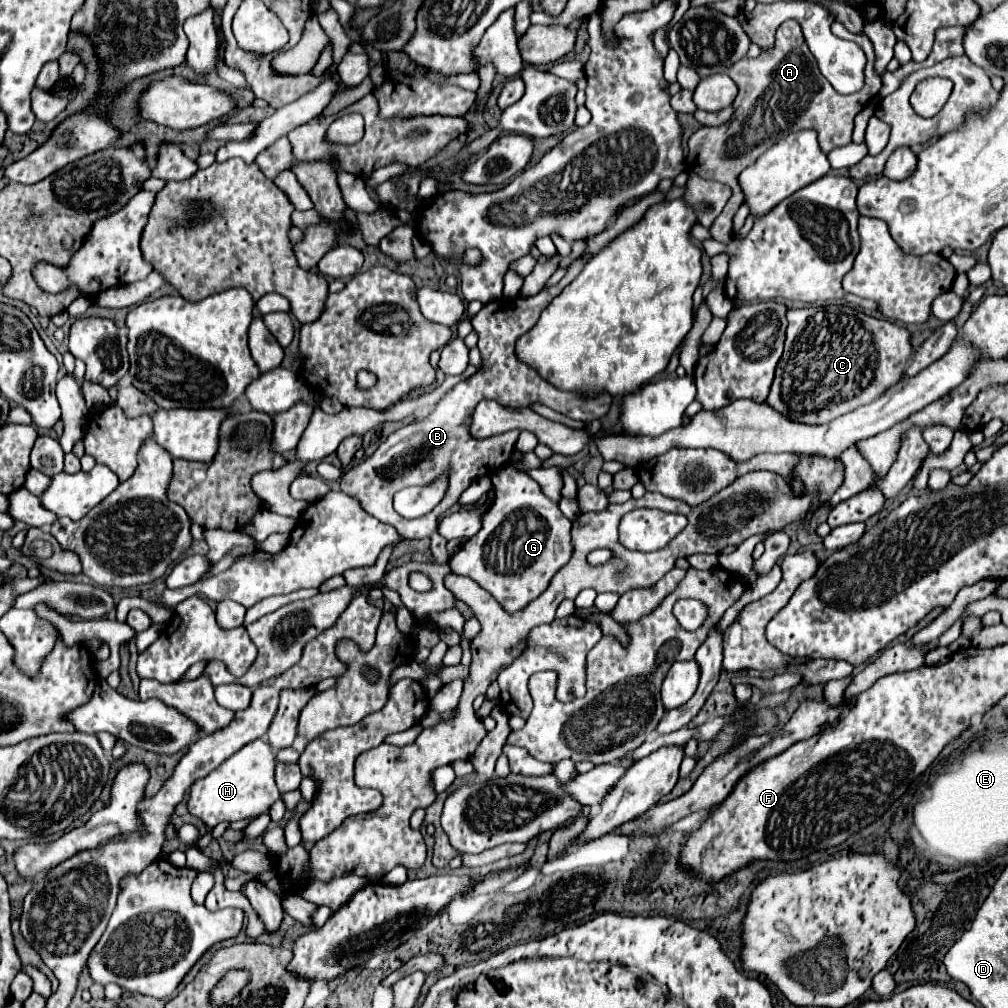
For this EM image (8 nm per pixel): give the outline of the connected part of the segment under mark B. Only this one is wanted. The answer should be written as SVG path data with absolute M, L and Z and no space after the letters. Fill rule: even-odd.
M588 254L576 258L568 266L566 276L556 286L542 290L536 296L498 298L498 302L488 302L478 314L474 314L472 326L478 332L478 348L480 348L480 356L482 356L482 366L470 378L458 382L436 404L432 414L428 414L420 422L412 422L412 424L396 430L394 434L390 434L370 458L352 466L340 480L340 488L348 496L358 498L360 506L368 514L378 518L380 522L392 524L400 532L400 536L404 536L408 540L430 538L430 550L435 557L434 561L438 564L447 562L449 559L446 552L447 540L437 533L439 517L460 500L460 494L470 486L472 478L476 480L482 476L492 476L494 472L498 472L502 466L506 466L510 462L510 458L514 454L516 438L520 434L520 430L510 430L510 432L490 436L484 440L474 438L470 434L470 422L472 422L472 412L480 400L496 400L509 408L526 407L530 404L556 404L556 412L560 412L568 418L574 418L574 420L582 420L582 422L602 418L612 404L612 398L608 394L602 394L596 400L586 400L584 396L574 394L574 392L560 392L560 390L552 388L548 382L540 380L540 376L536 376L536 372L532 372L532 368L524 368L524 364L520 364L514 356L516 338L520 334L528 332L536 324L540 312L552 302L552 298L556 298L574 280L574 276L578 276L578 272L584 268L584 264L588 260L590 260ZM444 470L450 470L450 488L448 488L444 500L430 514L416 518L416 520L404 520L400 514L396 514L396 510L392 508L392 496L398 490L402 490L406 486L428 484Z

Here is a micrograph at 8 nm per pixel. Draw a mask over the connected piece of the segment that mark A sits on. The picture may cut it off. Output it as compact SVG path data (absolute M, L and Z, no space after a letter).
M786 20L778 26L776 42L770 50L762 52L758 58L744 58L728 70L728 76L736 82L740 90L734 100L734 116L722 126L706 126L690 136L686 156L688 168L692 168L700 178L718 180L732 188L728 204L710 226L710 234L714 240L722 244L728 244L732 240L732 218L744 202L744 194L738 186L738 174L744 168L752 166L760 158L760 154L780 142L784 136L798 130L816 130L820 150L824 154L852 142L854 118L878 94L882 80L874 72L874 50L866 34L854 34L846 30L846 26L838 20L834 20L832 32L842 34L842 38L854 38L854 42L866 52L866 84L860 92L842 96L832 90L828 80L820 74L816 58L804 44L800 24L796 20Z

